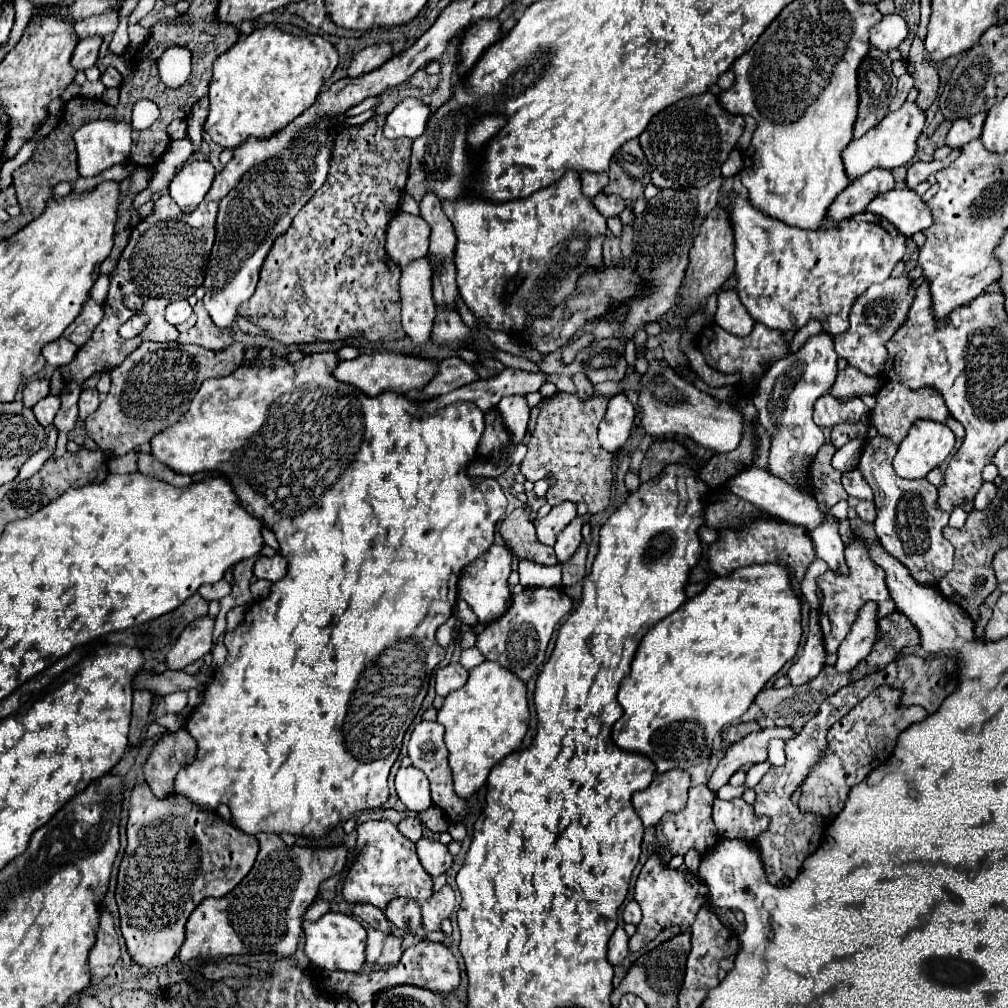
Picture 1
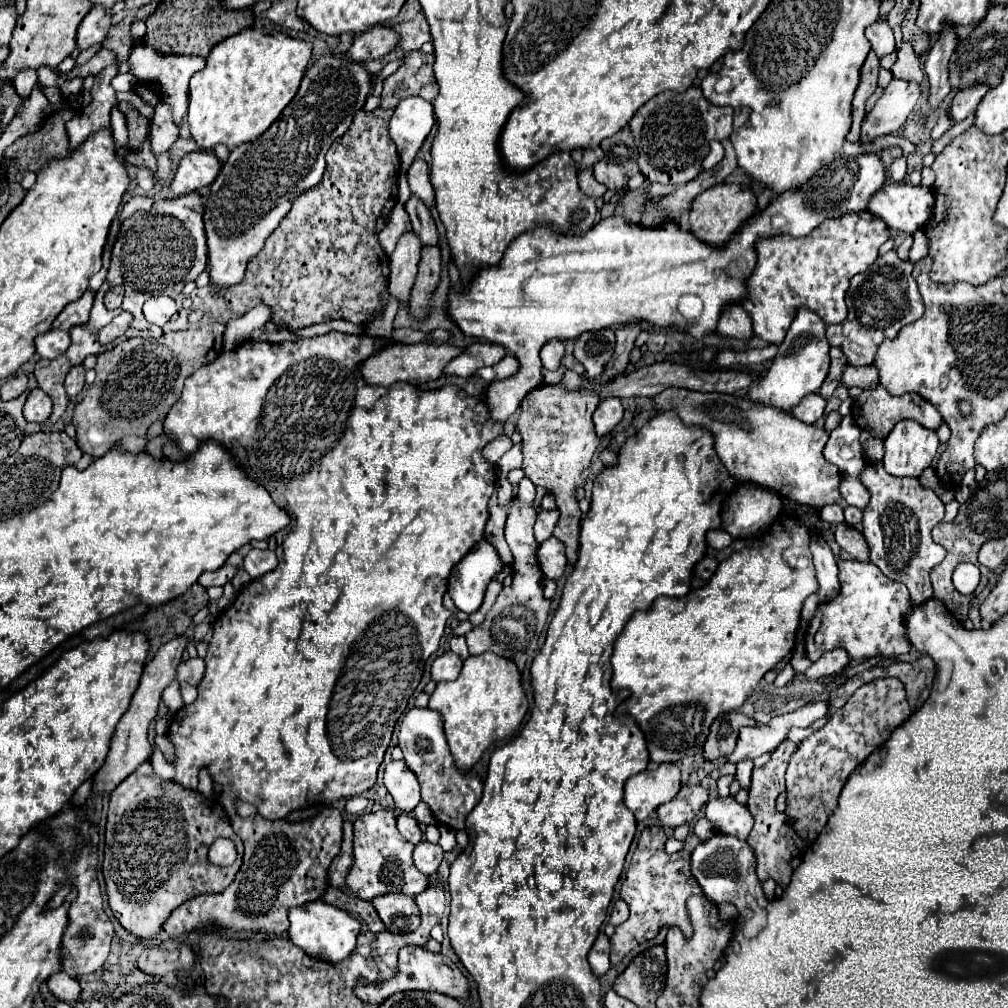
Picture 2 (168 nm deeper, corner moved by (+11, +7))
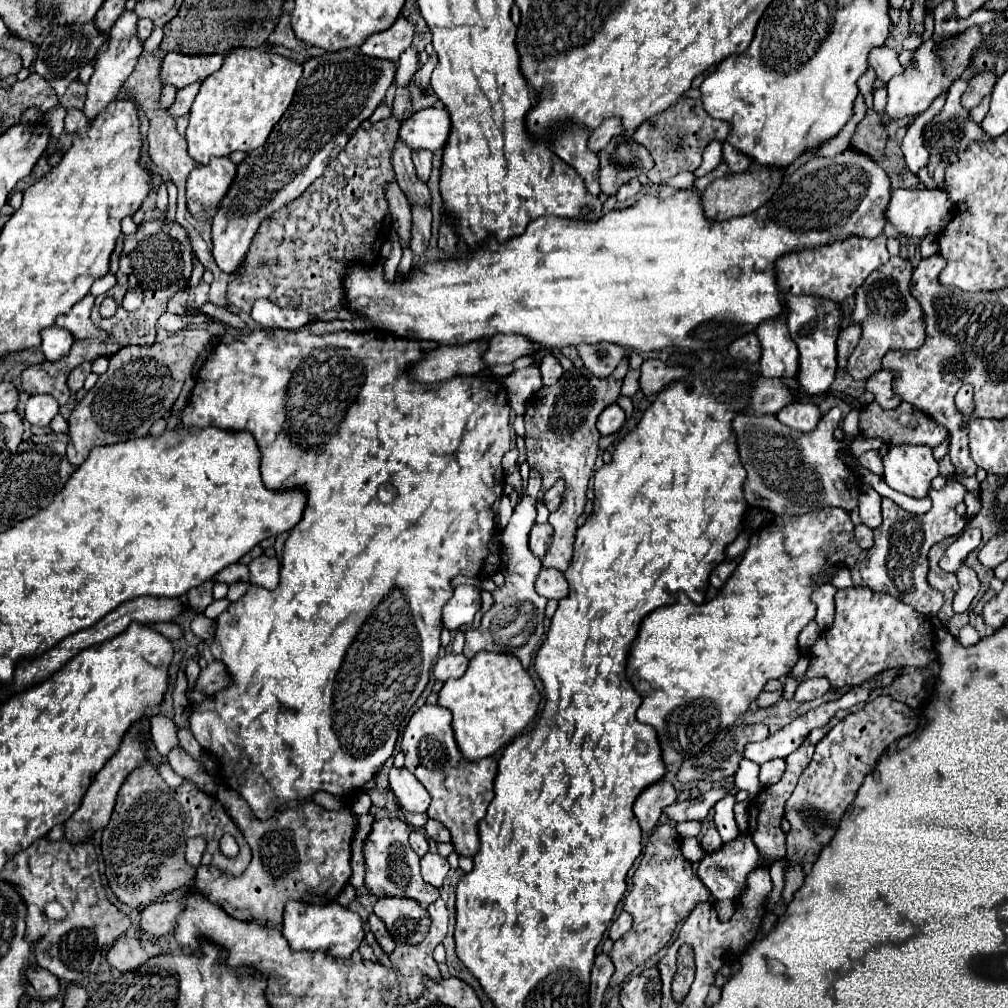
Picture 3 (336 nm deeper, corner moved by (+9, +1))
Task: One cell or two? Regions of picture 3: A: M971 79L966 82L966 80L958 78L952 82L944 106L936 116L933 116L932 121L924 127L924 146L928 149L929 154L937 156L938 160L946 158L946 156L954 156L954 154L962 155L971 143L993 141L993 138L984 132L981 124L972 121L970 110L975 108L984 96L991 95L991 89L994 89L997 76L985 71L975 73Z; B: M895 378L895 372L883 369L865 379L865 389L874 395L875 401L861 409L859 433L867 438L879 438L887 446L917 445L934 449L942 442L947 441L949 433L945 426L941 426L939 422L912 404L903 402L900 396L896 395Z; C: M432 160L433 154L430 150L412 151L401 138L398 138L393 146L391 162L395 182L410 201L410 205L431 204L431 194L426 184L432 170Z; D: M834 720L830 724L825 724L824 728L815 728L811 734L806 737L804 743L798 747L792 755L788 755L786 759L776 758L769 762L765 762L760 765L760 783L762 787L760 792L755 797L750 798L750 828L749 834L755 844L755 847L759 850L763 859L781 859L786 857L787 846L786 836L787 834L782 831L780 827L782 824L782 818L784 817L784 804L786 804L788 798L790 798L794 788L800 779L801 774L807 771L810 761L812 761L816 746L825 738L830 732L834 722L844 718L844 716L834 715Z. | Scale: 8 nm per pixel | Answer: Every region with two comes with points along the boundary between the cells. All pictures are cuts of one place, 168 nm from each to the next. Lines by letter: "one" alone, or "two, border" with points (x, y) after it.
A: two, border (967, 82), (965, 90), (960, 96), (960, 102), (969, 111)
B: two, border (874, 401), (885, 408), (895, 408), (902, 402)
C: two, border (413, 151), (411, 153), (411, 160), (415, 172), (426, 182)
D: two, border (785, 759), (783, 775), (775, 783), (763, 787)

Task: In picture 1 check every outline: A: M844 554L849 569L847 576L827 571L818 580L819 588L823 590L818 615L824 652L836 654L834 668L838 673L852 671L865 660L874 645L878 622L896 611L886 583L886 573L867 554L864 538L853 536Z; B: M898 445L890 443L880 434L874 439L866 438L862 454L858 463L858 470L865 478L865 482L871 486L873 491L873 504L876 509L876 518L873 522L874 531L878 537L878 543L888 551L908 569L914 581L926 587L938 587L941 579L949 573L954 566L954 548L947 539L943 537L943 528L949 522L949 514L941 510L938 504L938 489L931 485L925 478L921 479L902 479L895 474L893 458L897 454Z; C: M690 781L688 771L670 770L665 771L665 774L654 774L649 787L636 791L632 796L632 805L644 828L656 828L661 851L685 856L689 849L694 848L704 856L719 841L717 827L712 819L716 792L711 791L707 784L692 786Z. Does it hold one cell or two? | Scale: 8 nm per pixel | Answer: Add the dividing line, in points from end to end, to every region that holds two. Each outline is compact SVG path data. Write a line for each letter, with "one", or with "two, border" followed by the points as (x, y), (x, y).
A: two, border (879, 620), (877, 607), (868, 601), (838, 644), (836, 653)
B: one
C: two, border (691, 785), (688, 788), (684, 806), (676, 812), (667, 812), (655, 827)

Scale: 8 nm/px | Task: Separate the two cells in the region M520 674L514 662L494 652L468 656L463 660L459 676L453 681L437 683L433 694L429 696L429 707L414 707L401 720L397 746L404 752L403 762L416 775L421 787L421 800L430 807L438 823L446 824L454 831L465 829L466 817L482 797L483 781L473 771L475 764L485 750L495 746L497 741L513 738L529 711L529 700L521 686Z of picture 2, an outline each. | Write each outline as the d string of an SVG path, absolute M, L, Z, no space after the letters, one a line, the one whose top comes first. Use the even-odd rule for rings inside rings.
M485 652L463 660L460 674L453 681L437 683L429 696L429 707L442 718L443 732L457 770L473 770L486 749L499 740L510 740L521 729L520 723L529 711L529 700L521 686L520 674L514 662L494 652Z
M414 707L401 721L397 746L404 752L403 762L416 775L421 787L421 800L430 807L438 823L446 824L454 831L465 829L466 817L481 800L482 778L473 770L461 772L456 769L443 732L442 718L436 711L430 707Z

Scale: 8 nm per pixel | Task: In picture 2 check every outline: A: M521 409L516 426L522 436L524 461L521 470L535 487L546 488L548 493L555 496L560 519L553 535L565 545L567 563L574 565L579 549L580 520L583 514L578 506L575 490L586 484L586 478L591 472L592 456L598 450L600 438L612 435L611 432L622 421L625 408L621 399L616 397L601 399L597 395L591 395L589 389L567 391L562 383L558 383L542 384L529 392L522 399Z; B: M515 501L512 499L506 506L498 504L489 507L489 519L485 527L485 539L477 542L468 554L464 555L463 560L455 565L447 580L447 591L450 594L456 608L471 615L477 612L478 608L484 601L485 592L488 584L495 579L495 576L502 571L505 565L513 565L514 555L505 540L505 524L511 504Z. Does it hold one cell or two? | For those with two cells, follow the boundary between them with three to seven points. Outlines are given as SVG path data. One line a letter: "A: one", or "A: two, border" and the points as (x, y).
A: two, border (600, 398), (592, 412), (594, 431), (600, 437)
B: two, border (484, 539), (496, 550), (499, 559), (505, 564)

